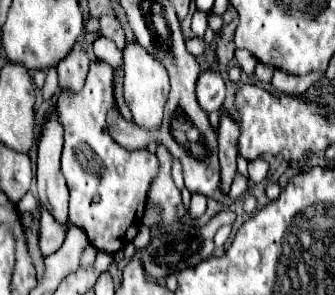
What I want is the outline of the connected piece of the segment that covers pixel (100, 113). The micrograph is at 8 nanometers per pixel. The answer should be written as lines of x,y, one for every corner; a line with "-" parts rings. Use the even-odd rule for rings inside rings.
102,61
90,63
90,71
86,77
84,89
76,97
58,97
58,101
56,101
58,119
64,127
62,173
66,177
68,191
70,191
70,223
84,229
84,233
88,235
88,241
98,251
106,251
106,253
116,253
116,251
124,249
124,245
130,243
134,239
134,235
138,233
140,219
142,219
144,205
146,205
146,195
148,195
150,183
154,181
152,177
156,177
156,167
158,167
156,155
152,155
148,151
126,151
110,137
108,123
106,123
106,111
112,107
114,107
112,69
-
100,181
112,183
114,185
112,189
116,189
116,191
108,189
106,185
102,187

